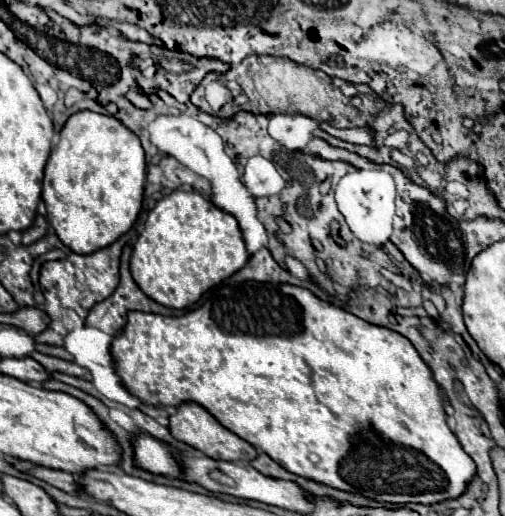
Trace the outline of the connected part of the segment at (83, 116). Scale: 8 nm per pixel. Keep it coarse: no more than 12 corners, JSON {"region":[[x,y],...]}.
{"region":[[73,114],[43,178],[75,254],[139,216],[147,162],[117,118]]}

